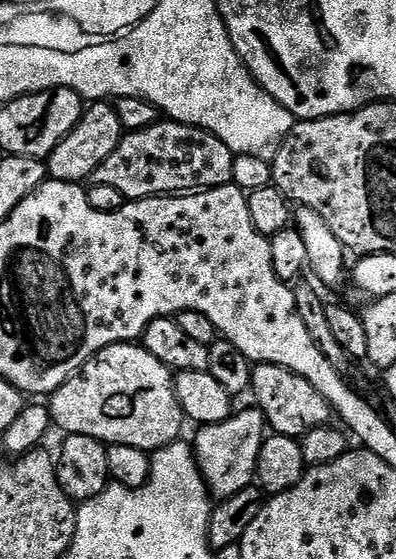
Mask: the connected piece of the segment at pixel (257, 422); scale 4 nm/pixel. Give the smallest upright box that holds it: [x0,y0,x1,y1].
[192,407,268,499]

